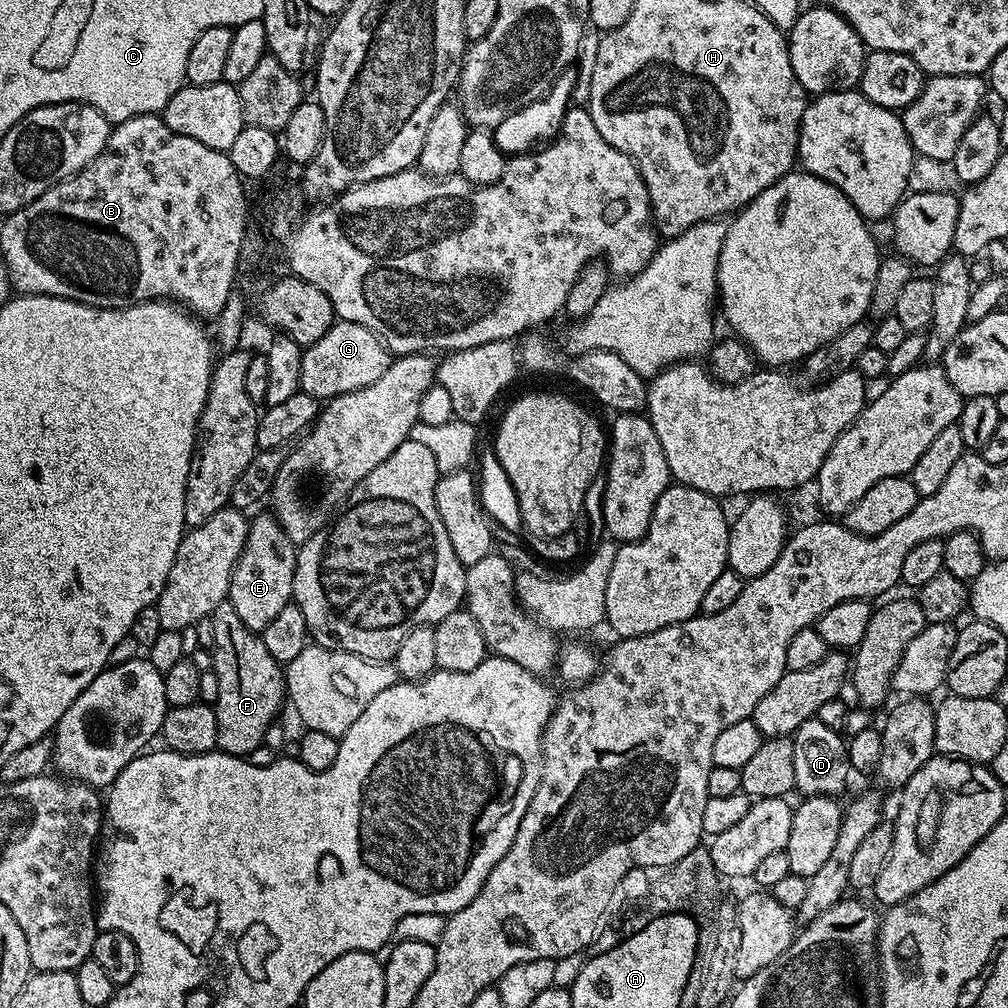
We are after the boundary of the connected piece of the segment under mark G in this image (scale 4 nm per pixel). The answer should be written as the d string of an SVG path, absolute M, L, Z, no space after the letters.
M337 319L316 344L303 349L300 391L310 394L318 401L327 402L336 396L350 394L378 382L394 359L388 347L366 326L358 326L349 320Z

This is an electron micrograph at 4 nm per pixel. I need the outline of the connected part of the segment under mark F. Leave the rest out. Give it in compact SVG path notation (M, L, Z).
M225 602L216 607L211 624L211 671L218 674L218 702L214 706L218 722L216 748L232 756L247 757L265 743L268 728L277 723L280 707L285 707L284 668L266 650L263 635L250 631L232 604Z

